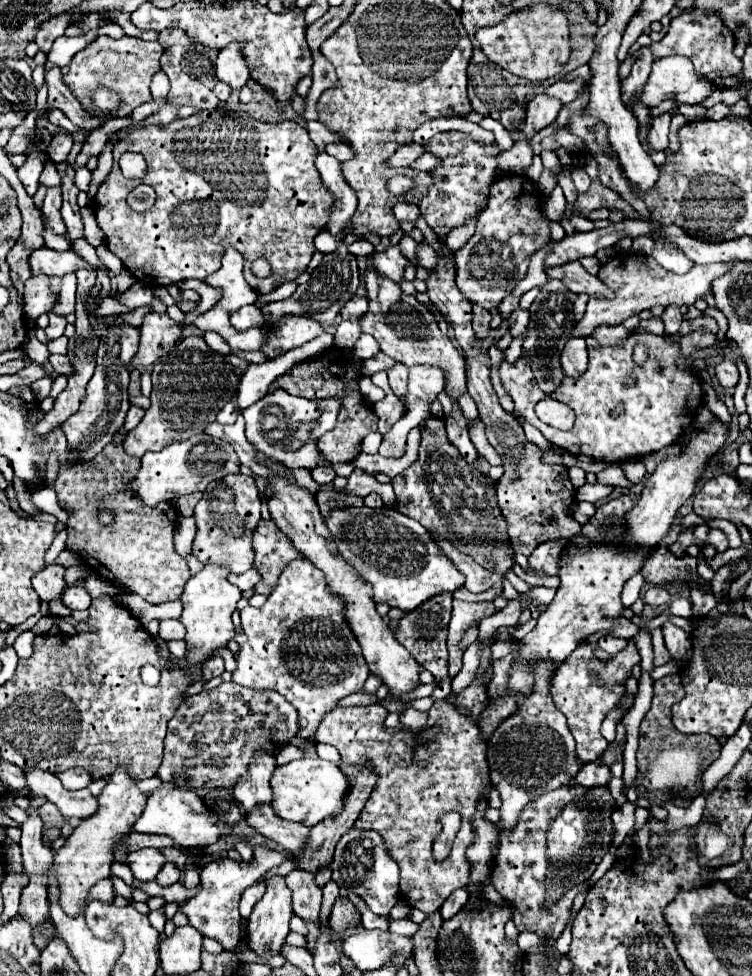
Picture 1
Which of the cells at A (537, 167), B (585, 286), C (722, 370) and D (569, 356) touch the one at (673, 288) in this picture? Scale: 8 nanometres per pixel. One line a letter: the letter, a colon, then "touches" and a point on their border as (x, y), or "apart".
A: apart
B: touches (606, 286)
C: apart
D: touches (577, 336)

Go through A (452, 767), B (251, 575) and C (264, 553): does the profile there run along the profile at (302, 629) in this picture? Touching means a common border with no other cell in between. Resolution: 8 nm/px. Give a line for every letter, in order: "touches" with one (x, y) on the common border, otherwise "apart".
A: touches (321, 720)
B: apart
C: touches (282, 571)

